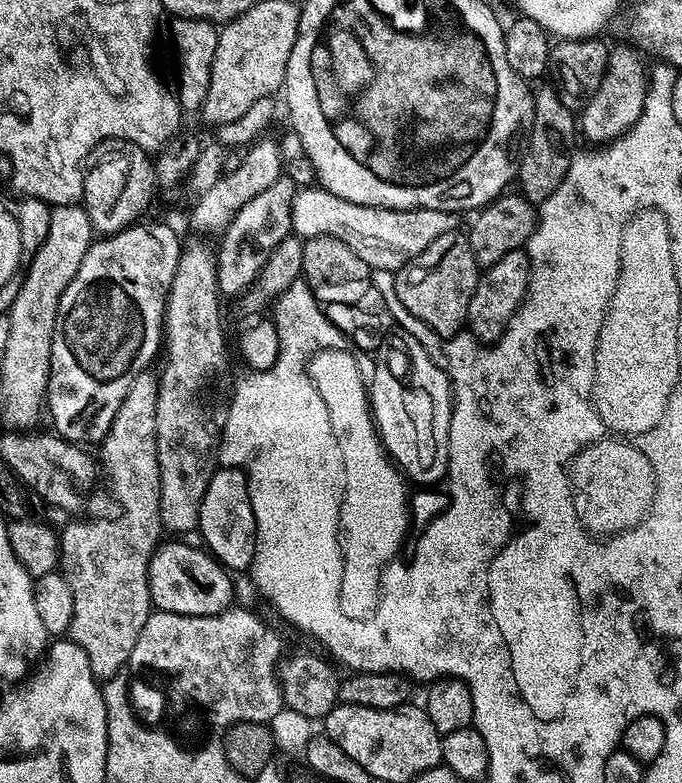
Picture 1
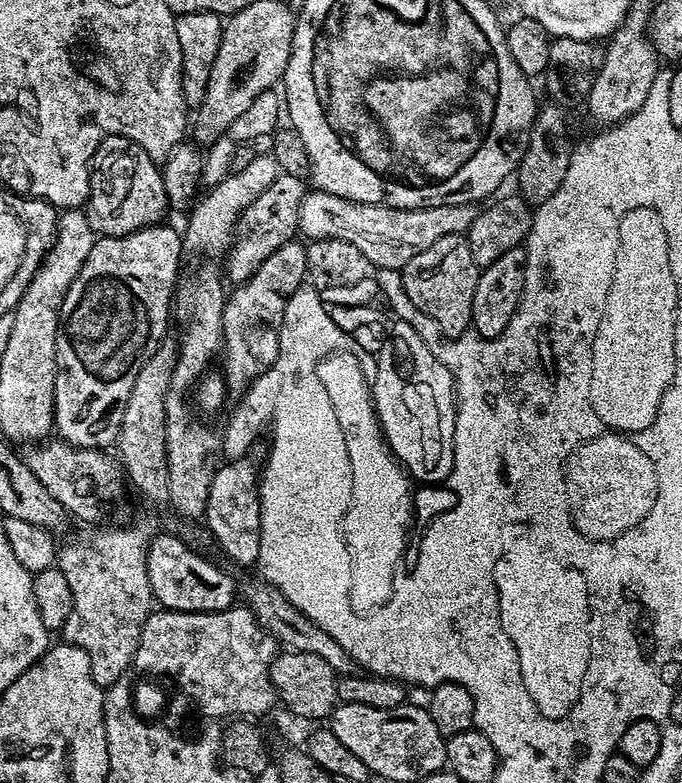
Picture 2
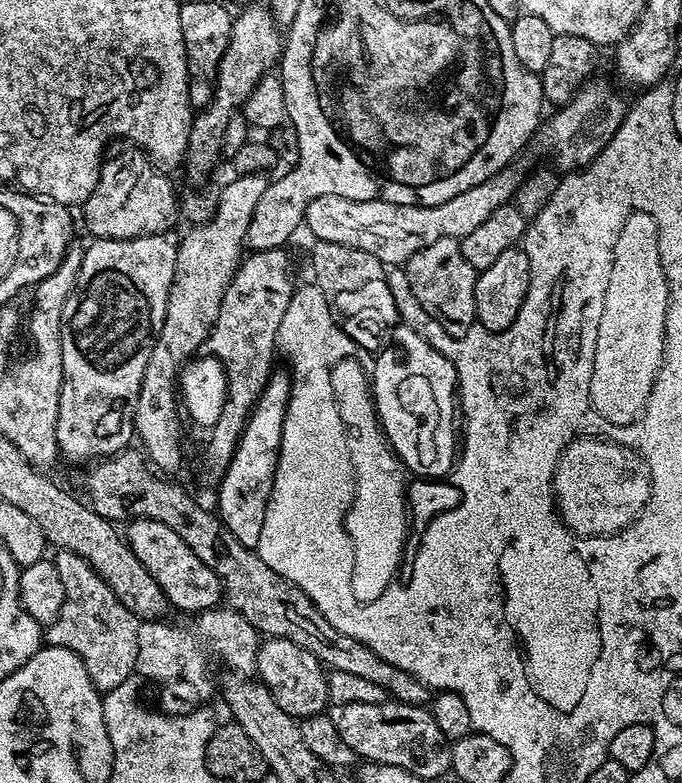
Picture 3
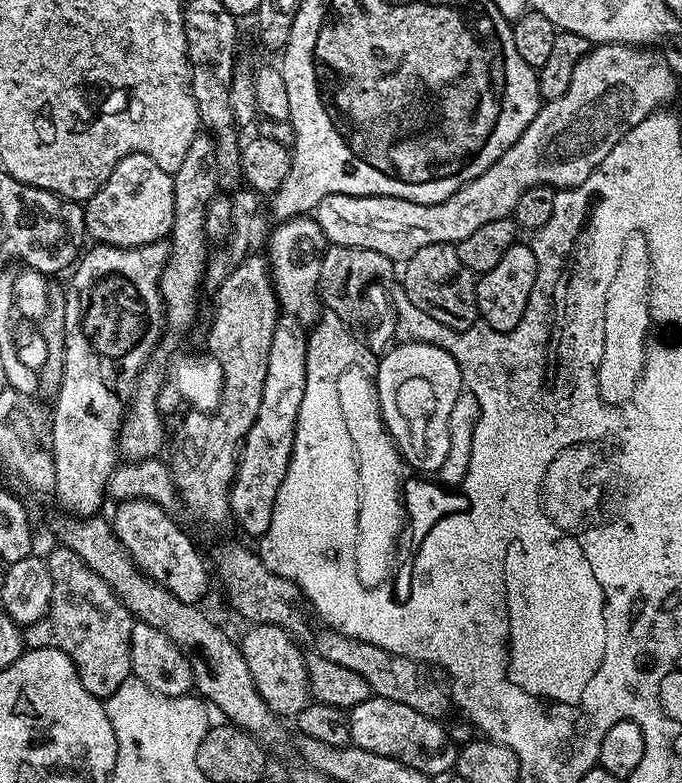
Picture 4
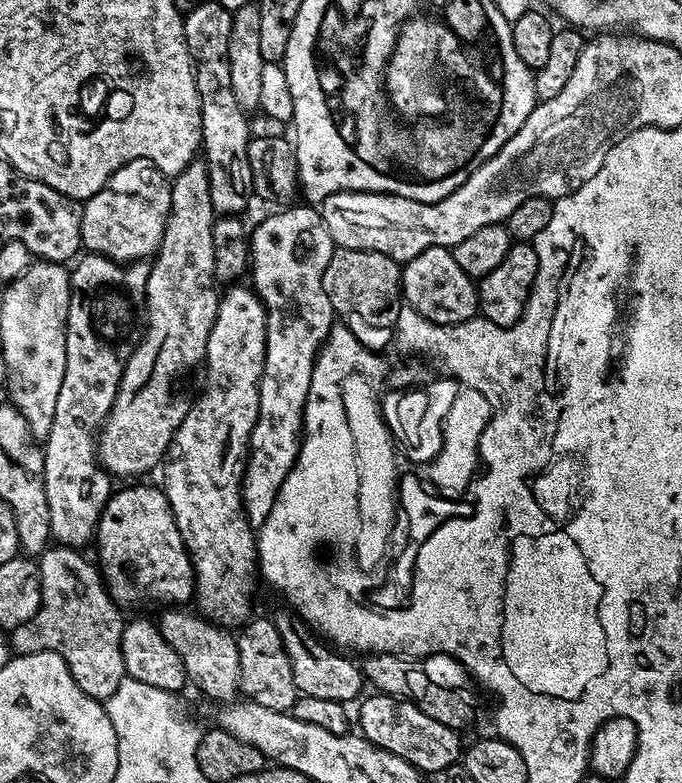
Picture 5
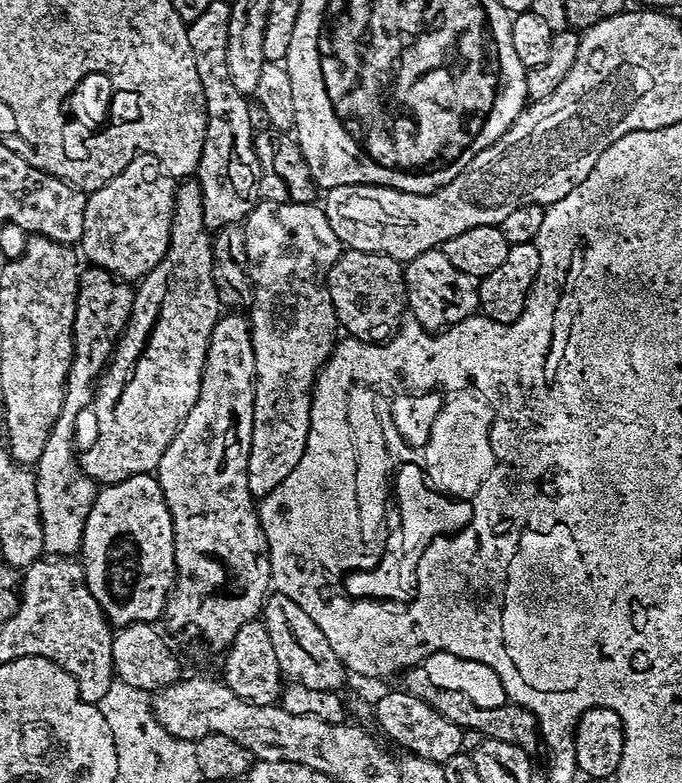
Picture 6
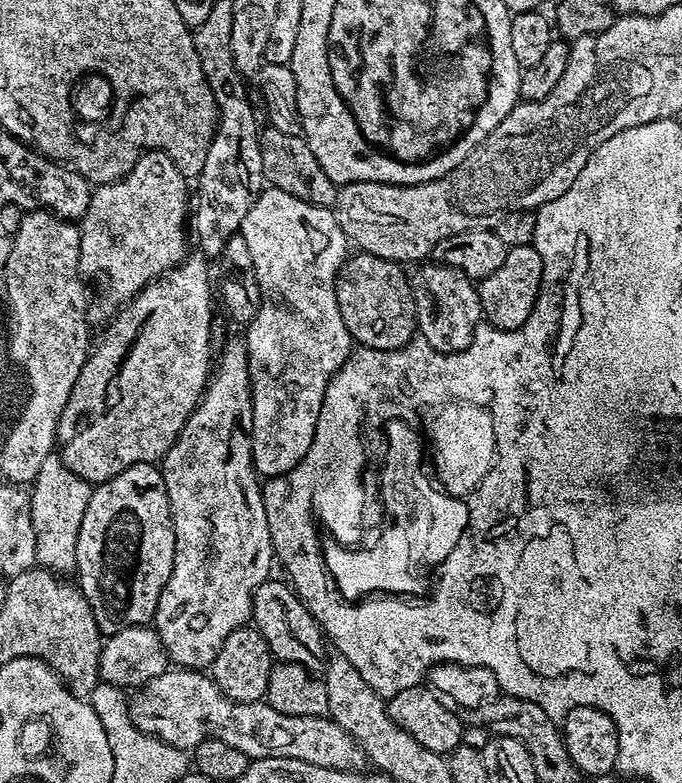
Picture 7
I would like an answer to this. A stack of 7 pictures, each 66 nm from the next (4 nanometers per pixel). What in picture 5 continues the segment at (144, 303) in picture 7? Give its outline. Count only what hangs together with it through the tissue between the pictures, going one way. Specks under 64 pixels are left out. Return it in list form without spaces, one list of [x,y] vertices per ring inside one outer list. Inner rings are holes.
[[[202,158],[192,160],[186,166],[186,170],[182,170],[176,176],[171,177],[170,183],[170,214],[166,218],[166,226],[162,234],[162,242],[160,250],[156,253],[151,261],[148,270],[148,285],[146,286],[146,296],[148,303],[146,305],[146,327],[143,329],[140,345],[130,354],[130,358],[124,367],[124,373],[120,379],[120,389],[116,395],[115,402],[112,403],[112,409],[107,418],[104,419],[102,431],[98,436],[98,460],[104,465],[104,471],[111,474],[113,477],[119,476],[136,476],[132,478],[140,478],[143,472],[148,472],[152,467],[159,465],[161,461],[168,455],[168,448],[172,444],[174,434],[178,430],[178,426],[184,420],[186,411],[186,403],[180,396],[175,396],[172,393],[172,383],[176,380],[176,375],[179,372],[188,372],[196,363],[203,361],[208,354],[208,339],[210,338],[210,330],[214,326],[214,322],[218,318],[218,306],[220,305],[221,293],[216,292],[216,284],[218,285],[218,277],[216,274],[216,263],[214,262],[214,226],[218,219],[218,213],[214,210],[214,202],[210,202],[210,174],[208,173],[208,164]]]

